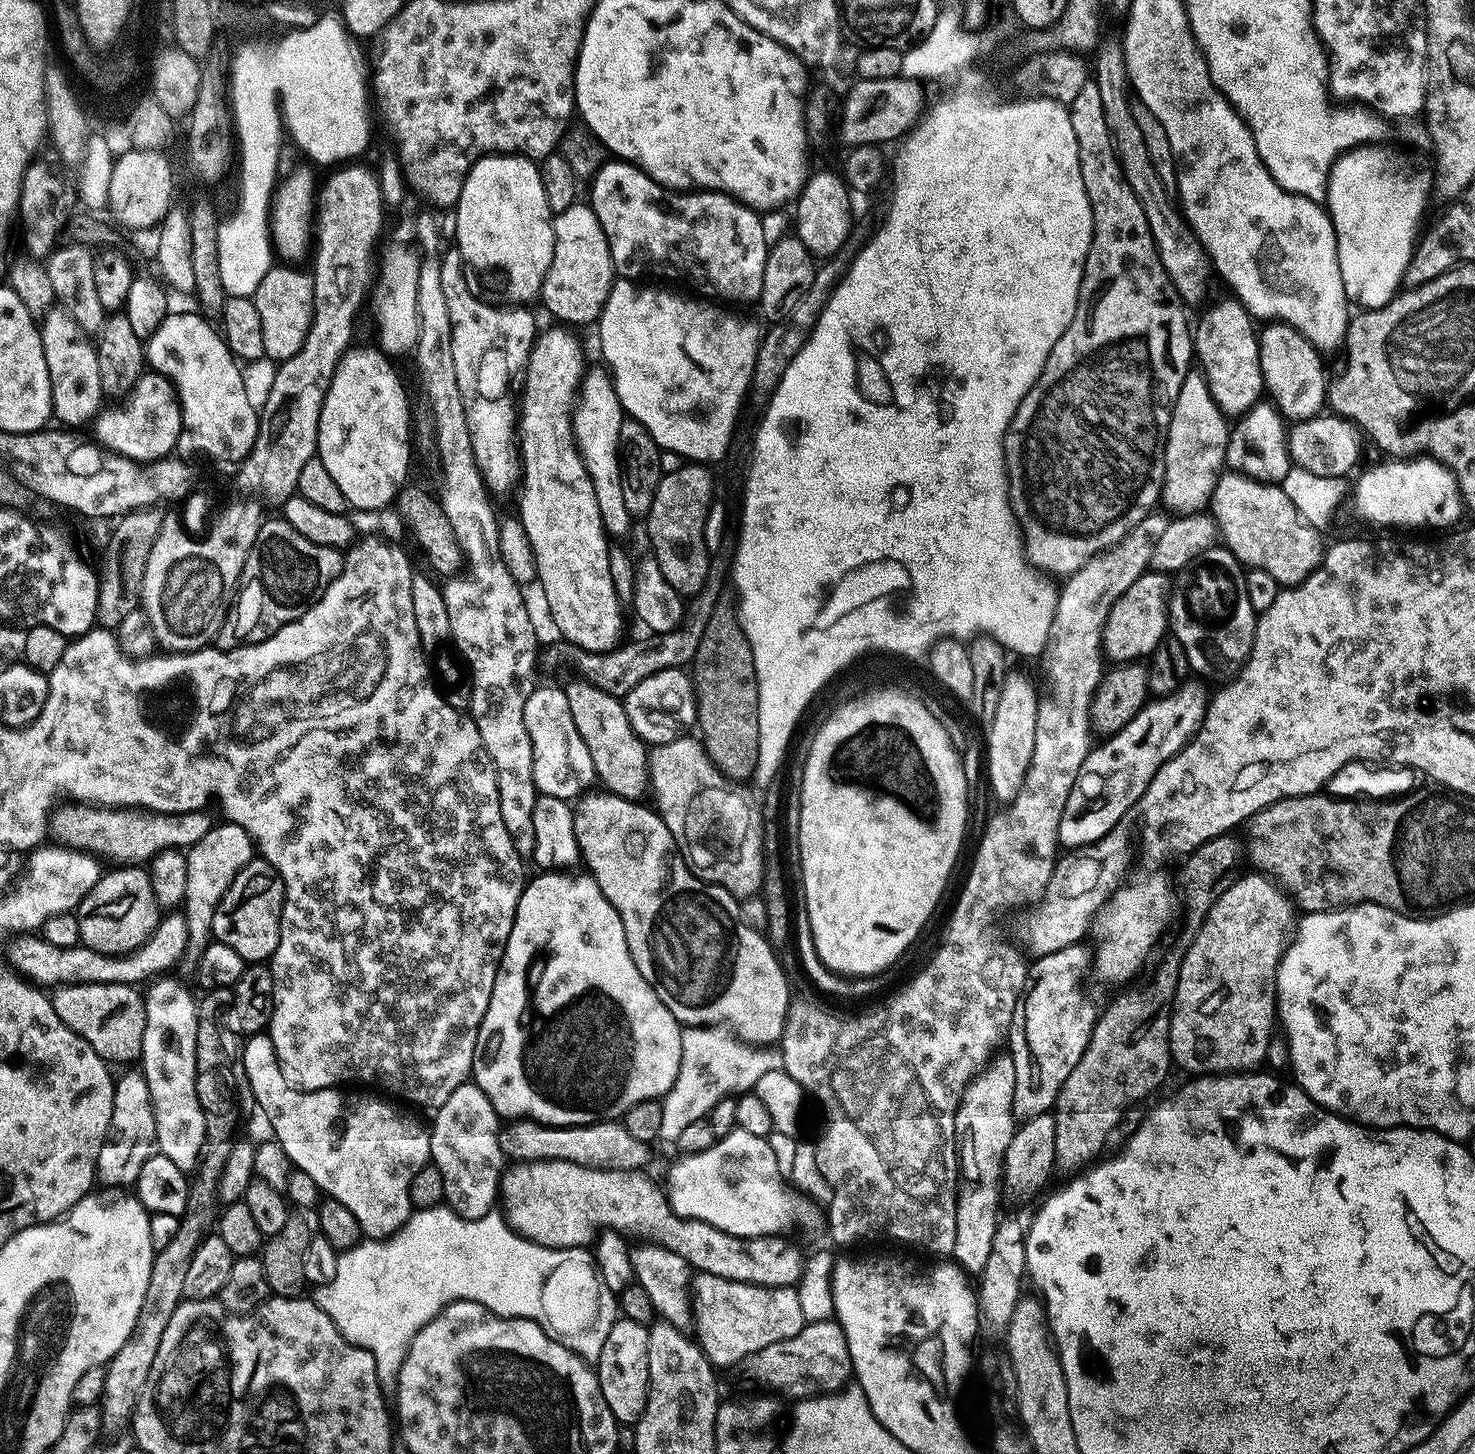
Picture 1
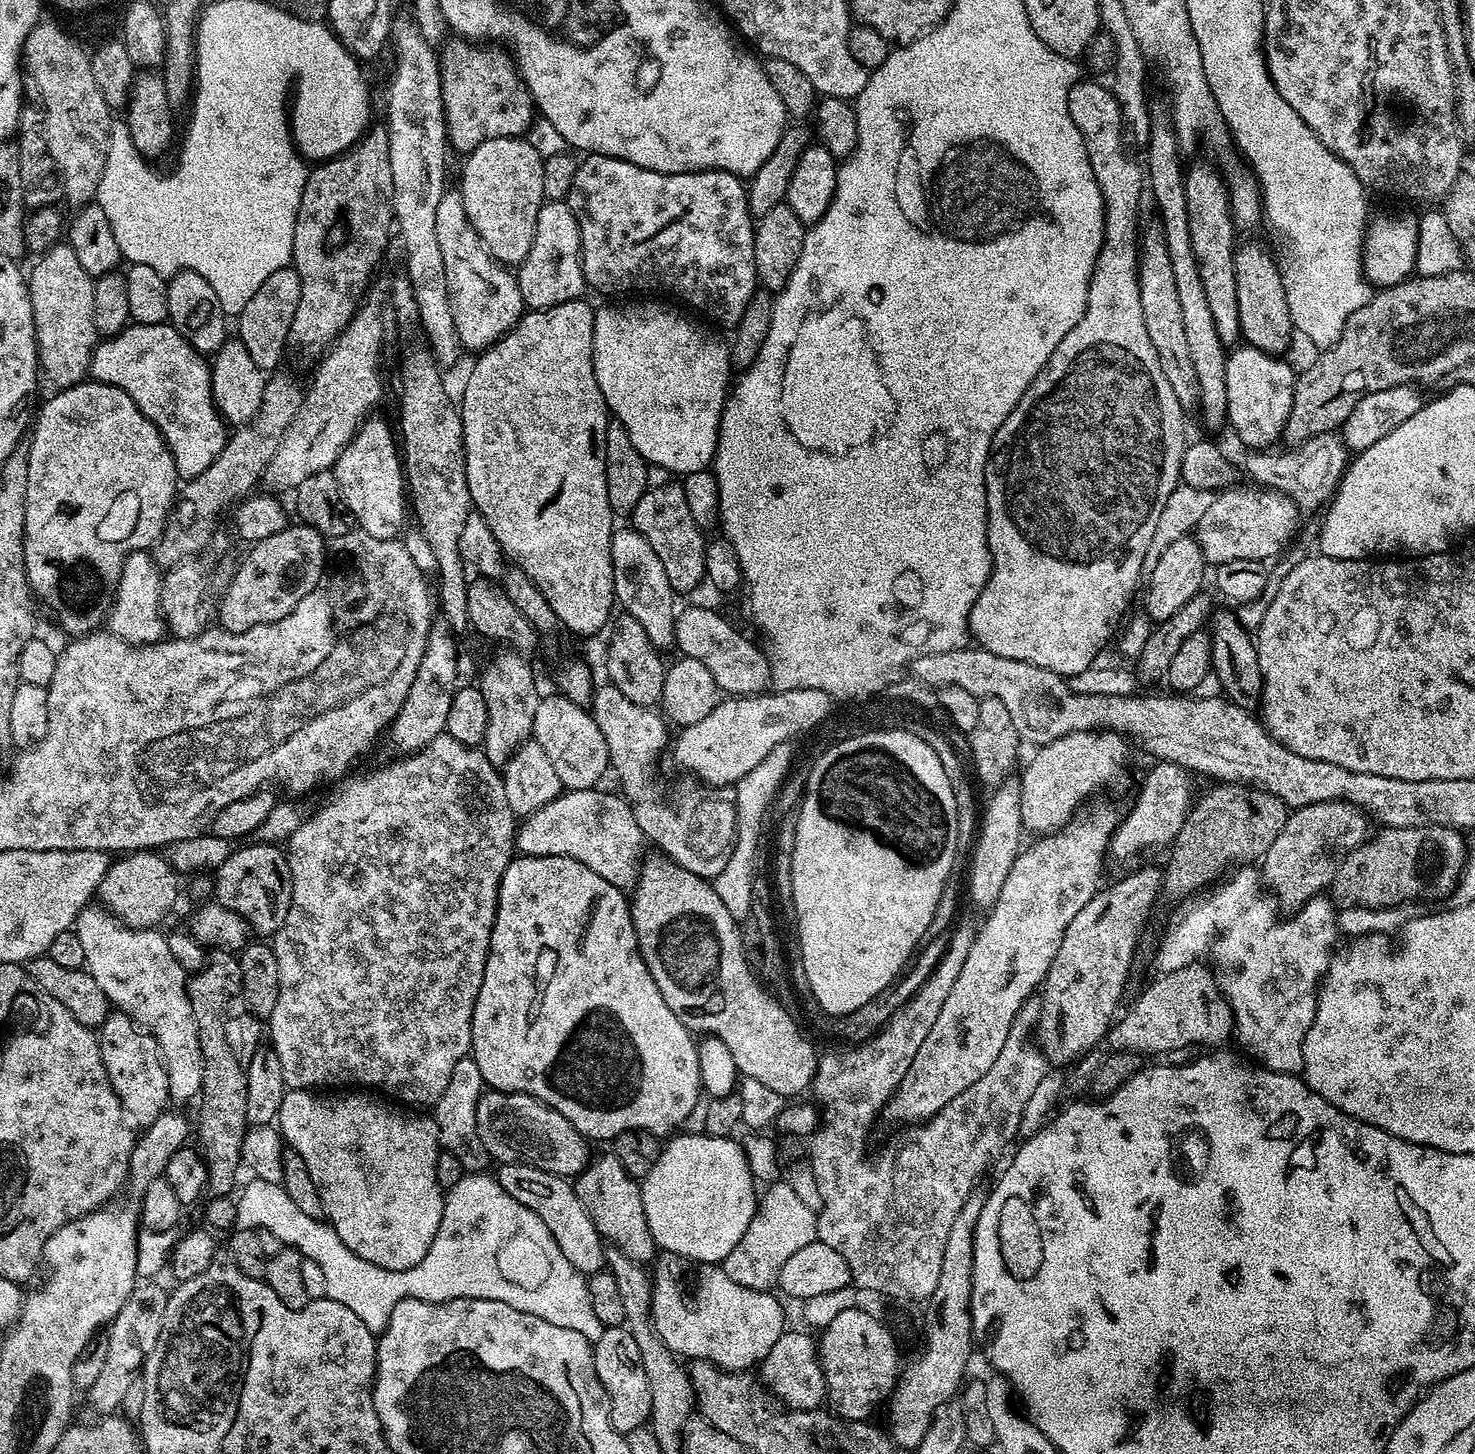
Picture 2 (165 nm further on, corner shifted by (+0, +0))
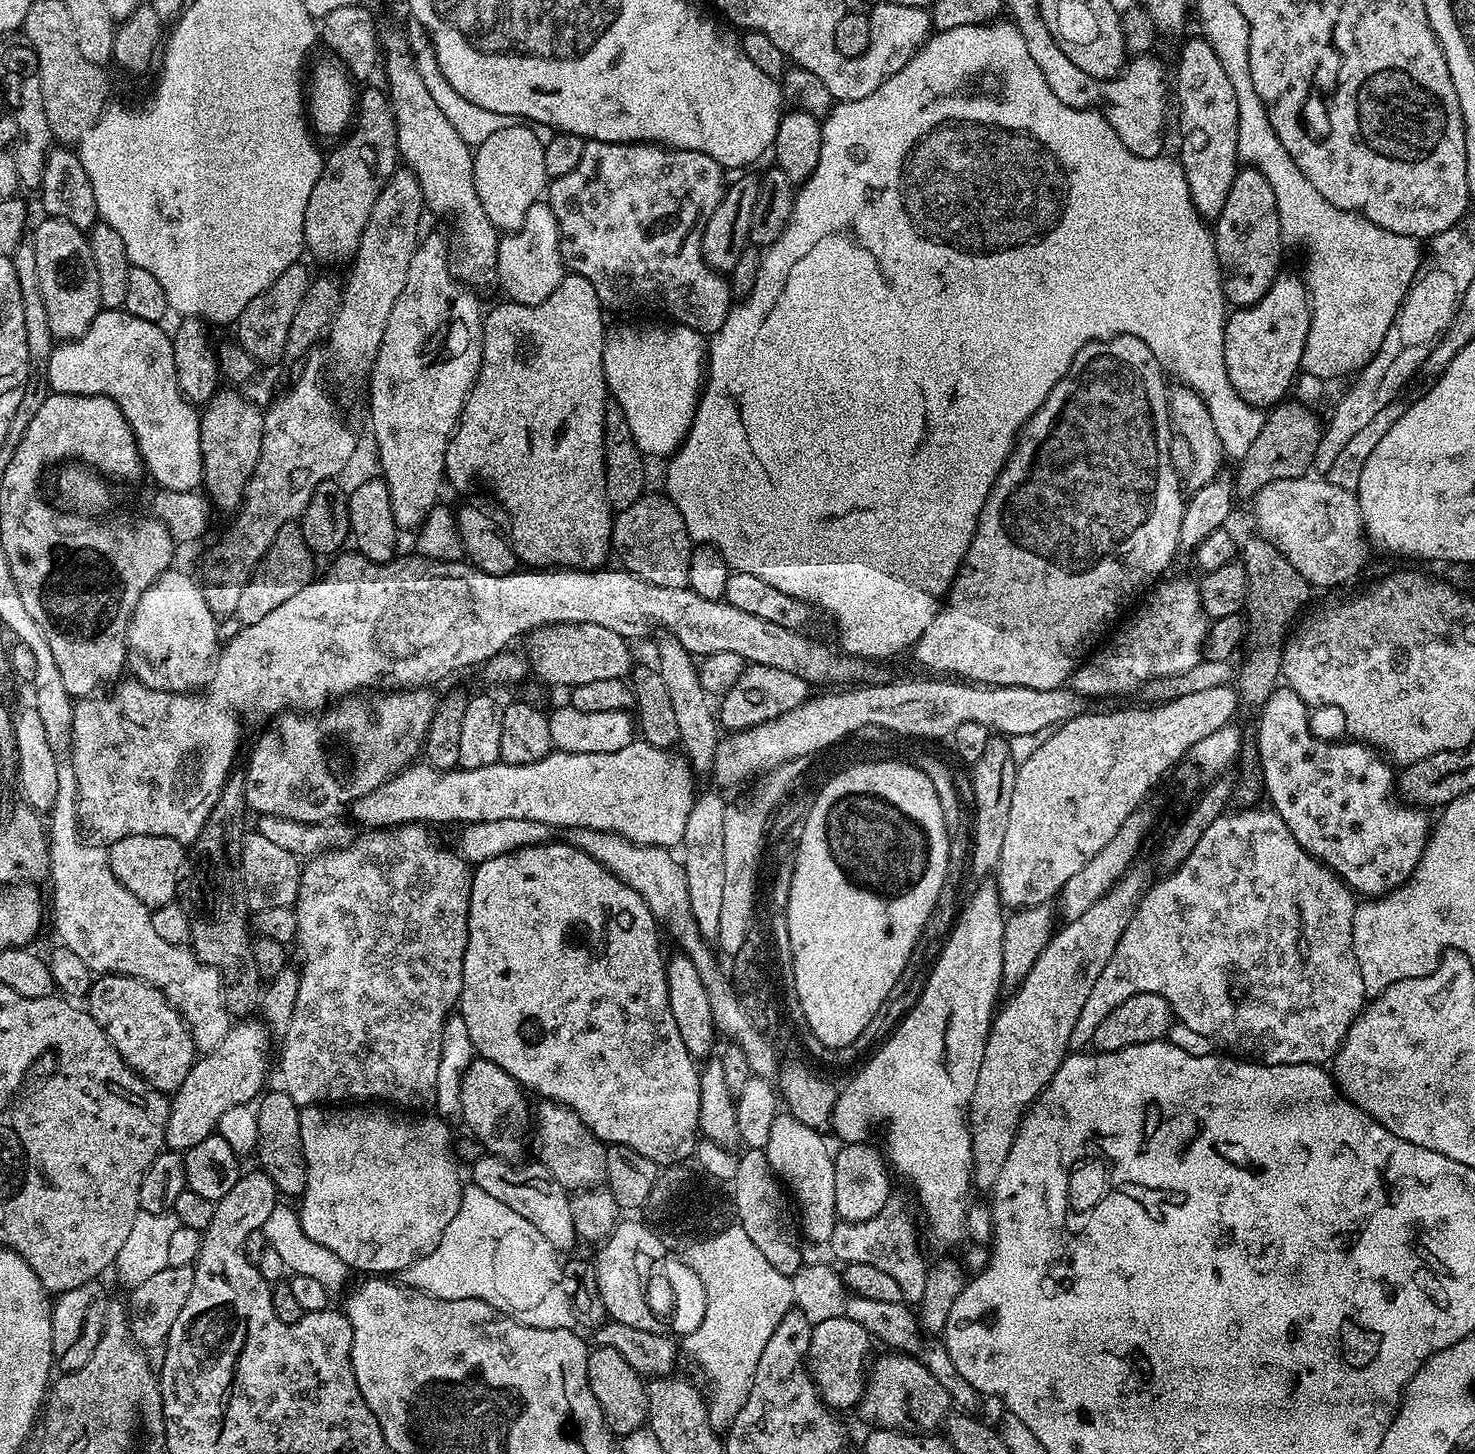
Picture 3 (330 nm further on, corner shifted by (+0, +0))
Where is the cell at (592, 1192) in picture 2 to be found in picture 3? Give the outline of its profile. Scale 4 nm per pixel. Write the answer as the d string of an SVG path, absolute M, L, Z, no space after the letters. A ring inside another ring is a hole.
M541 1099L540 1105L534 1108L534 1148L536 1144L536 1152L539 1163L549 1172L555 1180L567 1188L569 1193L575 1194L586 1188L594 1188L603 1185L606 1181L606 1145L604 1141L599 1140L596 1135L589 1130L586 1122L582 1122L582 1118L578 1118L578 1114L574 1114L574 1110L570 1110L564 1104L556 1104L553 1100Z

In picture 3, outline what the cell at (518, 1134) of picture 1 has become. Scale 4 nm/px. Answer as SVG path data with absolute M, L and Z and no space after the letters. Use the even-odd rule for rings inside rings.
M476 1058L472 1065L466 1070L464 1077L462 1078L461 1082L461 1117L463 1122L465 1121L468 1123L467 1131L471 1133L471 1135L475 1136L475 1138L482 1144L484 1147L485 1153L491 1154L493 1156L499 1156L500 1159L506 1160L509 1162L516 1162L521 1159L520 1156L524 1152L524 1147L529 1147L530 1144L530 1129L533 1127L534 1124L534 1116L533 1113L530 1111L530 1104L528 1108L528 1100L529 1097L526 1095L525 1089L520 1087L519 1082L514 1079L510 1074L506 1074L506 1070L502 1070L502 1066L494 1066L494 1062L490 1062L489 1060L482 1060Z

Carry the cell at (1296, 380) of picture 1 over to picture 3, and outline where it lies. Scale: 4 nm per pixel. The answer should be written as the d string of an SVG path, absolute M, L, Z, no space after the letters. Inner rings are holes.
M1244 166L1237 171L1226 206L1222 206L1222 214L1214 222L1214 239L1225 301L1236 308L1257 304L1281 275L1280 259L1286 251L1284 237L1280 235L1274 189L1257 168Z

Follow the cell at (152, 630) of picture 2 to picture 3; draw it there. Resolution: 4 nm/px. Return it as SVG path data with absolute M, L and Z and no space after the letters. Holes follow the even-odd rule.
M176 571L163 572L148 587L146 594L142 594L142 598L138 598L138 606L134 610L132 622L128 627L126 668L135 679L141 680L147 688L163 692L192 694L203 689L212 678L214 661L218 655L218 643L216 644L218 617L212 613L210 606L206 606L203 587L195 579L192 581L186 573Z

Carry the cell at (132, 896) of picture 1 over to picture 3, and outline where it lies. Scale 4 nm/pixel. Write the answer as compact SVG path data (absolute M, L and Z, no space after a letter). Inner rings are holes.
M134 834L130 838L111 841L107 845L107 849L110 870L114 870L114 878L118 878L118 882L122 882L122 886L126 886L126 890L130 890L130 894L134 894L134 898L138 898L138 902L145 904L149 910L161 908L163 904L171 904L177 899L182 873L186 868L186 860L184 864L185 845L179 844L174 838L165 836Z

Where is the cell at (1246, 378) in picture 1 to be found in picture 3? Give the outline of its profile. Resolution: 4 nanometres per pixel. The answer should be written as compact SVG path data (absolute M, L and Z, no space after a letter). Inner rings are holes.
M1203 38L1185 39L1180 48L1180 57L1176 60L1176 76L1174 72L1174 104L1180 107L1180 153L1178 159L1186 186L1190 186L1190 198L1205 222L1215 222L1222 214L1222 206L1226 206L1226 197L1230 195L1230 186L1234 186L1234 178L1238 171L1238 98L1234 94L1234 86L1230 78L1226 78L1226 70L1222 70L1222 62L1214 54L1210 42Z

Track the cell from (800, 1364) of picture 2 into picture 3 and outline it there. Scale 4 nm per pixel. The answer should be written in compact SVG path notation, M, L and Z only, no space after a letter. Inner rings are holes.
M835 1316L818 1322L812 1329L812 1341L808 1347L810 1371L824 1403L833 1410L855 1409L864 1393L864 1382L873 1355L874 1338L858 1322L850 1322L845 1316Z

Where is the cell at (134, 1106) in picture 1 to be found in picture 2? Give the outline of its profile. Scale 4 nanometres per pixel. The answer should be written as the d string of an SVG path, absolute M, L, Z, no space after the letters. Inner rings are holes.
M119 1010L113 1011L100 1025L98 1039L110 1086L114 1086L114 1094L118 1094L122 1102L125 1117L137 1129L149 1128L154 1118L161 1116L170 1104L168 1075L164 1060L160 1057L158 1042L135 1020Z

